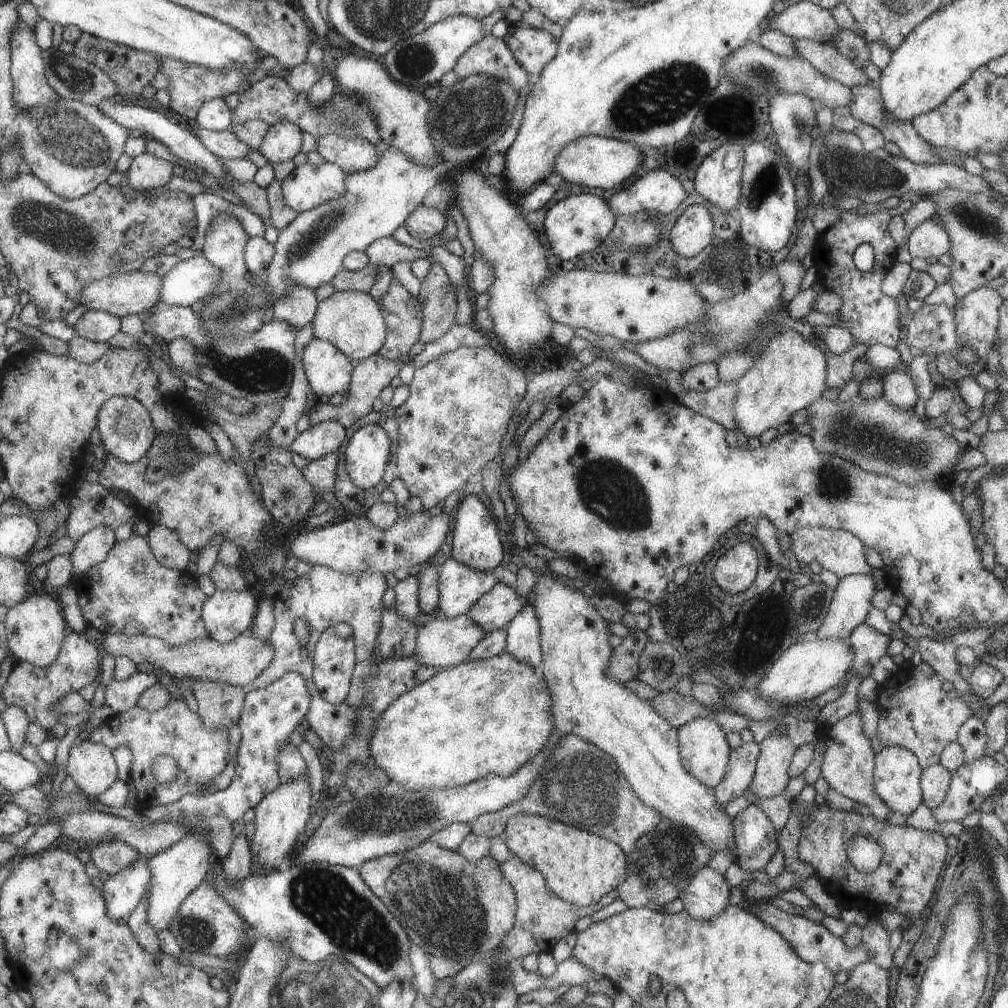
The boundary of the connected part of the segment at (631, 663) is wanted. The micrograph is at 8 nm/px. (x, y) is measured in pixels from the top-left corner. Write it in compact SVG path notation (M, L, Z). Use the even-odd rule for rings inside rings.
M630 631L622 638L622 642L614 648L614 654L610 658L610 666L606 668L606 674L610 680L622 684L628 680L636 679L635 677L640 672L638 660L640 654L649 642L647 632Z

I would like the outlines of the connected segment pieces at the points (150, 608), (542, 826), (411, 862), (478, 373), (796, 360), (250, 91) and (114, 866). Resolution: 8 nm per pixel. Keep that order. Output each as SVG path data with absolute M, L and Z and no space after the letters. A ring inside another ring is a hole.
M132 532L128 539L118 542L108 560L76 580L76 586L90 626L105 634L152 636L170 646L184 646L208 637L209 631L201 616L202 604L206 600L204 592L196 588L198 584L188 572L176 572L162 566L152 554L147 535ZM138 562L144 564L143 573L135 571Z
M516 814L510 817L502 837L514 855L545 875L558 898L581 907L611 896L629 874L628 855L616 842L552 818Z
M424 841L413 849L370 859L358 872L405 928L411 942L426 953L438 979L486 958L516 923L517 892L490 855L472 862L457 851Z
M494 345L460 346L415 368L409 389L408 400L394 409L400 433L396 444L396 466L398 477L404 481L412 498L420 498L423 508L429 510L459 491L472 474L480 472L484 464L500 452L514 408L518 408L523 399L516 392L526 392L526 376L522 374L522 368L508 360L508 353Z
M795 329L774 336L754 366L737 377L734 420L738 430L748 439L759 438L768 428L777 429L783 422L790 421L796 410L810 406L825 392L827 364L824 348L815 337L808 340Z
M266 75L260 81L250 85L240 94L240 102L233 110L231 126L240 126L246 120L260 119L269 125L274 125L286 120L297 123L303 131L315 138L325 134L339 134L346 138L365 138L368 142L382 147L382 136L378 134L378 124L374 122L374 114L370 114L366 100L360 94L348 92L338 85L329 102L320 108L312 108L308 104L308 92L294 92L284 77Z
M117 839L112 842L104 842L90 848L90 853L94 863L105 870L111 876L130 868L134 862L138 862L142 857L131 846L128 846L124 840Z

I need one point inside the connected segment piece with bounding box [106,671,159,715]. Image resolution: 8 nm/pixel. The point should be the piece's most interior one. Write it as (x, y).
(121, 695)

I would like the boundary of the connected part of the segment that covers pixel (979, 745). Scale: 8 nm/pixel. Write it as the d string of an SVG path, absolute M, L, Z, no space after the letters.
M973 714L960 727L956 738L956 741L965 749L964 764L972 764L978 758L985 756L987 740L986 721Z

